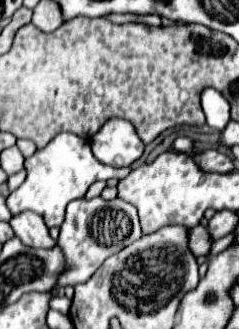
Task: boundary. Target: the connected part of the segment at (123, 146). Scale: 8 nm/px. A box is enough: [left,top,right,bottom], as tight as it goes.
[89,118,145,168]

